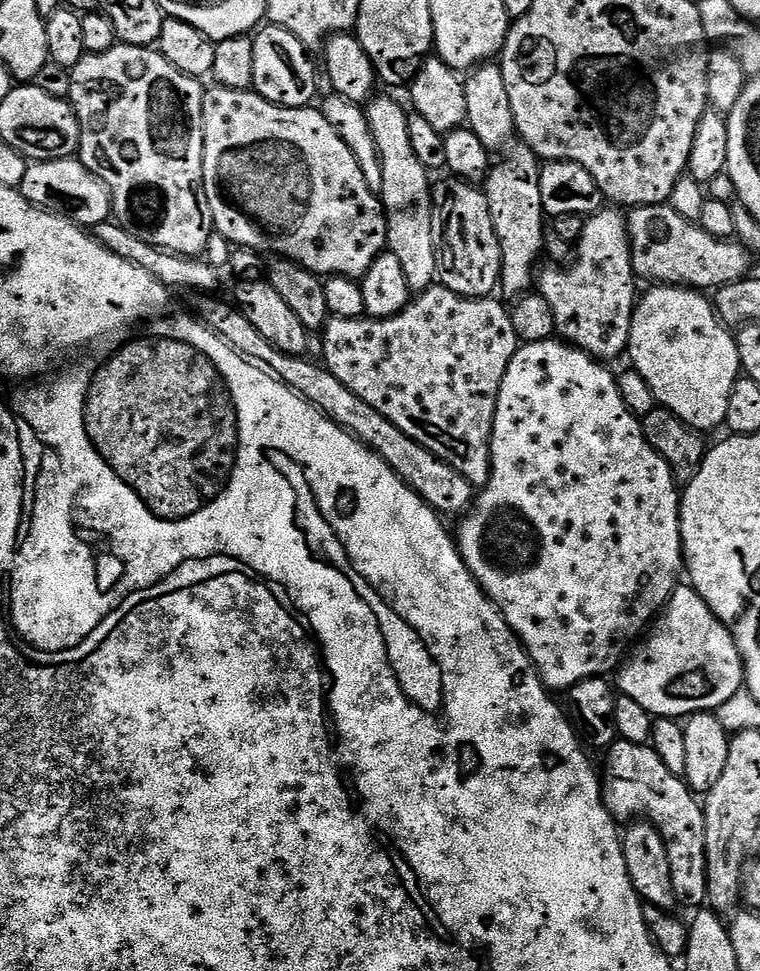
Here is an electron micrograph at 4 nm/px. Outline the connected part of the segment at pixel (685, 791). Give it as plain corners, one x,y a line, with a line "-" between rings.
617,739
616,743
607,749
605,756
608,757
604,760
604,772
602,768
602,795
606,810
617,822
632,822
637,818
643,818
657,828
670,854
670,870
674,878
676,900
692,908
691,910
699,909
705,903
708,894
708,863
704,841
706,818
701,801
681,777
666,770
666,762
662,762
662,758
658,758
658,754
648,744
635,744
629,740

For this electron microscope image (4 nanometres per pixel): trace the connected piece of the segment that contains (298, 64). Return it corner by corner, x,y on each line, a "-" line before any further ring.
264,26
255,33
254,46
254,82
252,88
266,102
274,102
283,108
307,108
313,103
316,91
322,84
318,64
312,61
309,45
298,39
290,30
279,26

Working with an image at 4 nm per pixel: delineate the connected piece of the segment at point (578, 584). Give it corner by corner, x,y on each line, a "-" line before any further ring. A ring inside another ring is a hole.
559,338
533,344
521,343
517,347
502,378
498,394
492,431
492,472
488,476
488,483
479,489
470,511
459,521
460,557
472,571
472,577
479,582
480,589
495,602
497,610
523,642
528,657
536,665
536,672
552,690
567,690
592,676
604,678
609,675
607,672
615,673
621,667
629,649
645,635
646,629
667,605
672,591
678,587
679,580
676,579
680,572
682,576
682,569
686,564
684,544
680,541
681,489
672,477
670,466
652,449
644,436
643,423
628,409
626,402
622,402
616,376
608,368
611,367

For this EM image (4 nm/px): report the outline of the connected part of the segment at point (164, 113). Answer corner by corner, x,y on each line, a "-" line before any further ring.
117,43
116,47
105,52
85,54
77,64
70,69
72,81
68,100
76,110
80,120
80,151
78,158
92,171
104,185
112,189
112,211
115,219
125,228
131,228
133,234
150,242
155,248
165,248
167,252
174,252
178,256
200,258
207,253
208,243
212,241
214,229
212,227
212,211
210,202
206,198
204,189
204,93
205,85
197,77
182,74
178,66
174,66
162,53
152,46
139,44

